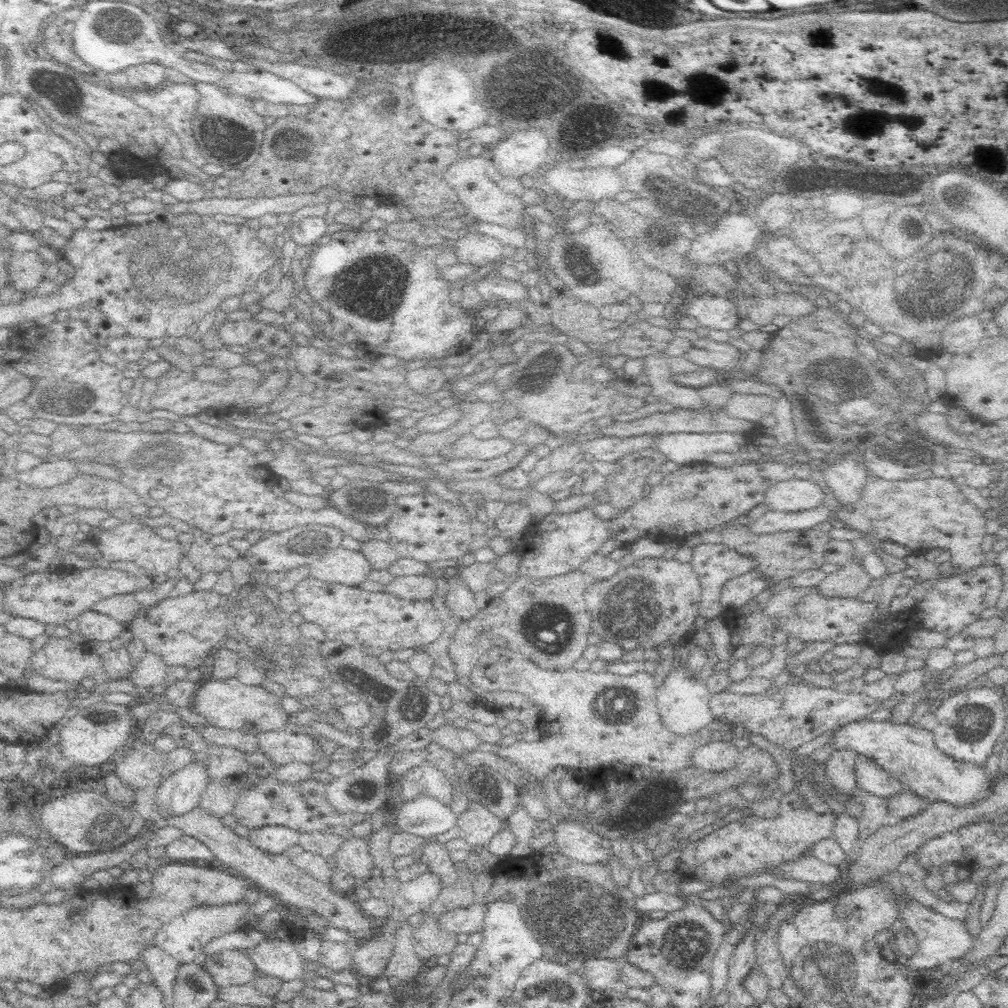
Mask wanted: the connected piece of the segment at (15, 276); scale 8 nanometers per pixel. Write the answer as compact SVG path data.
M36 251L26 253L14 253L10 262L6 264L8 270L8 282L14 286L14 290L34 290L47 273L52 271L52 265L45 264Z

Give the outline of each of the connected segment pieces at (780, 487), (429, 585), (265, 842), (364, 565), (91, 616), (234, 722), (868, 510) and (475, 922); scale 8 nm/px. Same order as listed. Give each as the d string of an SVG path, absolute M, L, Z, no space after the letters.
M796 480L796 484L774 484L766 488L766 506L776 512L812 510L822 504L822 490L810 480Z
M400 576L386 584L384 592L390 592L408 600L428 600L434 596L436 580L428 576Z
M274 824L252 829L246 836L254 846L271 854L283 855L290 846L298 845L299 832Z
M342 546L326 552L309 566L310 577L324 582L342 582L346 586L360 586L366 578L372 580L375 574L370 561L360 551L350 552Z
M91 609L78 614L78 626L85 642L91 646L119 638L123 630L121 622Z
M235 677L224 680L210 678L209 682L198 686L194 698L195 710L207 725L250 735L278 731L285 728L288 722L292 722L290 714L283 709L282 700L261 685L240 684Z
M944 477L900 482L868 478L862 500L858 500L854 508L840 510L838 520L832 518L832 522L844 522L850 529L854 526L853 529L860 530L867 536L874 536L874 540L896 542L915 553L938 547L948 549L951 563L958 566L961 572L968 572L987 563L986 554L980 547L987 534L987 519L984 512L960 492L958 486L960 482Z
M474 904L468 908L456 908L448 914L442 914L440 918L440 926L446 930L452 930L453 933L469 935L482 930L484 924L484 914L486 914L486 904Z

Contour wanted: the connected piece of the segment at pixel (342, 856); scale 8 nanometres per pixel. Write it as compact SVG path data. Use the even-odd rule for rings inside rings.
M353 836L348 838L346 842L342 842L336 858L338 858L338 868L342 868L342 873L350 874L356 882L363 882L370 876L373 857L367 839Z

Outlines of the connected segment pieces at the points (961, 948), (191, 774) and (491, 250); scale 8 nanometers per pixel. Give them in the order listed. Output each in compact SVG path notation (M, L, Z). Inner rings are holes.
M897 899L897 913L905 929L913 932L918 941L918 954L912 958L912 970L937 968L945 960L960 958L971 949L974 936L966 931L964 922L949 918L936 911L936 907L926 907L915 899Z
M190 762L168 776L158 788L158 812L166 820L170 816L182 816L194 810L208 786L205 765Z
M474 232L468 234L460 240L456 240L454 244L454 254L456 259L462 264L470 264L470 266L484 266L492 260L496 260L498 256L502 256L504 248L502 244L486 234Z

